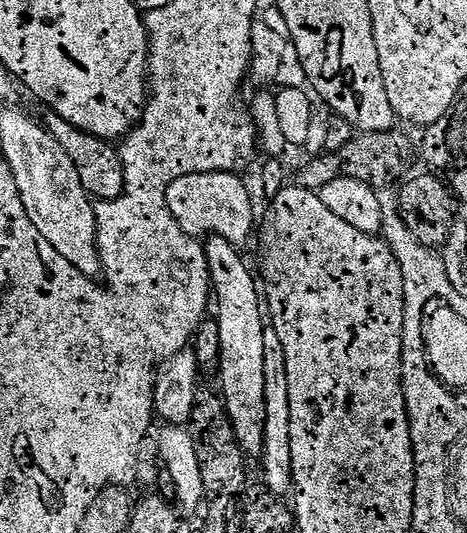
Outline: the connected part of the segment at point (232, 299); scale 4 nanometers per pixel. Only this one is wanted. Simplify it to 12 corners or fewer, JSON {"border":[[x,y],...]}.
{"border":[[205,240],[220,394],[264,449],[264,299],[237,246]]}

